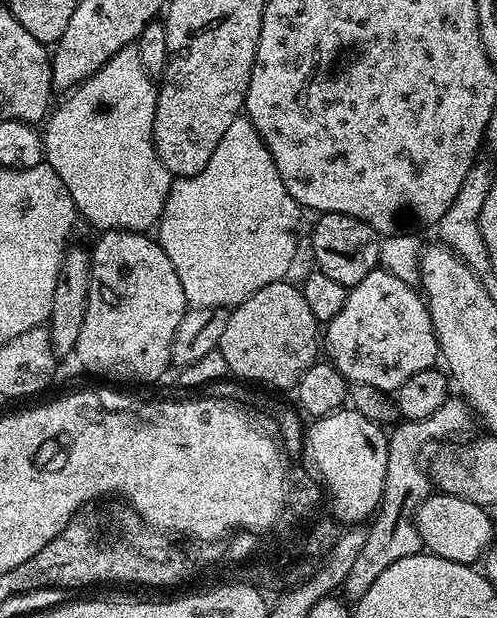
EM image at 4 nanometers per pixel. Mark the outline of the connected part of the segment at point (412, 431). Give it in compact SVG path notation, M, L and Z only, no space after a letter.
M451 395L446 398L446 402L443 403L443 405L440 407L440 411L436 411L432 415L428 415L428 419L416 419L415 421L407 421L403 420L401 422L402 425L398 425L393 430L392 428L389 430L388 433L388 471L384 475L384 491L382 492L382 501L378 505L378 511L374 514L372 520L369 522L369 529L367 531L368 533L368 539L364 542L364 547L361 548L360 552L357 554L357 558L353 561L352 568L349 569L348 577L344 579L342 585L341 585L341 592L346 592L348 596L351 597L351 599L357 599L359 597L362 597L366 592L368 591L368 587L372 587L372 583L376 583L376 579L380 575L384 575L384 571L388 571L388 567L392 567L392 563L396 563L400 559L408 559L412 555L416 555L417 553L423 552L422 548L422 536L418 533L418 522L416 520L418 516L418 509L422 505L422 501L425 500L426 497L430 496L432 492L432 482L428 476L428 469L427 466L424 464L424 457L422 461L422 452L425 451L426 448L429 447L430 444L433 443L433 441L438 441L437 443L446 443L449 442L451 439L458 439L461 437L458 437L461 435L461 433L466 433L469 431L470 428L473 427L475 421L476 425L476 417L475 414L472 412L469 404L461 396L458 395Z

